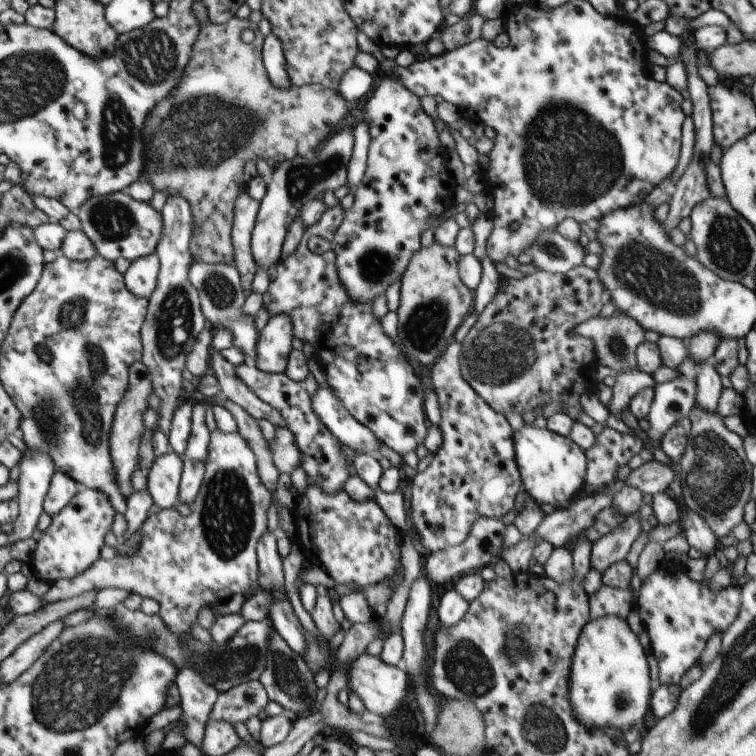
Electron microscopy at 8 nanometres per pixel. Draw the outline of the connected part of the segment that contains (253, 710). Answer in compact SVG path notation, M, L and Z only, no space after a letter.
M258 679L243 682L219 693L209 714L209 720L225 720L233 725L245 723L251 716L258 716L269 701L266 689Z

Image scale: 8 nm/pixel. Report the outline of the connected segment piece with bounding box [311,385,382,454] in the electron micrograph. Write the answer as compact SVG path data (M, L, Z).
M319 385L316 394L311 396L311 405L316 416L344 446L366 454L379 450L381 440L348 412L330 388Z

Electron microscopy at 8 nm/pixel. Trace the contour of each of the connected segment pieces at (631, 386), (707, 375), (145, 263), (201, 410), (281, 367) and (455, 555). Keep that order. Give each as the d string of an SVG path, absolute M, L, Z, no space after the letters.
M638 368L625 373L618 373L615 381L608 410L617 419L620 419L624 410L629 409L635 394L647 388L655 389L657 385L652 375L640 371Z
M710 361L697 365L695 406L713 415L717 414L719 398L723 391L720 377Z
M154 254L132 261L123 274L125 285L134 296L149 298L156 290L156 276L160 276L160 257Z
M194 403L191 418L191 433L187 442L183 458L193 461L205 462L209 453L211 432L206 427L206 406Z
M288 315L270 317L257 338L255 365L267 373L285 373L293 338L293 324Z
M479 518L471 526L469 535L462 544L428 554L426 564L423 567L424 576L430 579L430 582L436 582L442 586L442 584L448 584L450 581L454 582L462 575L474 573L492 565L498 558L498 552L503 546L505 527L501 519Z

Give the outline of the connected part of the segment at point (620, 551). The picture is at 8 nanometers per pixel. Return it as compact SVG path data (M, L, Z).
M640 513L627 516L619 527L613 528L608 534L593 542L591 568L602 574L610 565L624 561L641 531Z

